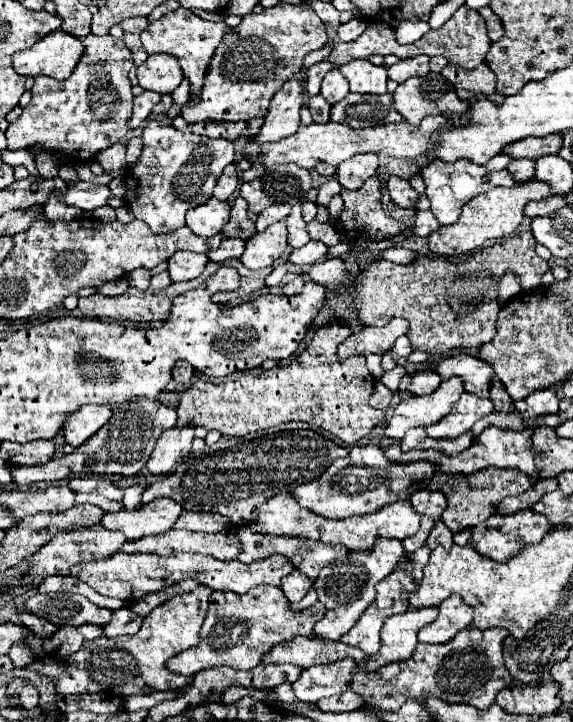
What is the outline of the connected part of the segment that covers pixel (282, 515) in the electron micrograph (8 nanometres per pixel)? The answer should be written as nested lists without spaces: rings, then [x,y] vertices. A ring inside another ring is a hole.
[[[277,494],[253,512],[249,528],[253,532],[261,532],[261,534],[303,536],[303,538],[325,542],[325,544],[343,544],[349,550],[369,550],[377,538],[405,540],[405,538],[413,536],[419,530],[419,520],[421,520],[421,516],[419,516],[419,512],[415,512],[415,508],[411,508],[409,500],[399,500],[395,504],[387,504],[387,508],[379,508],[379,512],[373,512],[373,514],[351,516],[347,520],[327,520],[323,516],[317,516],[317,514],[297,506],[289,494]]]

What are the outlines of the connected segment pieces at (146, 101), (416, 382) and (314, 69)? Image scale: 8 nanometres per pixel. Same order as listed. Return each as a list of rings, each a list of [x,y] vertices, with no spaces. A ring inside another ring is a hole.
[[[143,92],[141,96],[135,96],[129,128],[141,128],[145,124],[145,120],[151,116],[151,110],[159,100],[161,100],[159,92]]]
[[[425,370],[425,372],[419,372],[413,376],[411,384],[409,384],[409,392],[415,394],[415,396],[423,396],[423,394],[429,394],[433,392],[437,386],[441,384],[441,378],[437,372],[433,370]]]
[[[321,60],[321,62],[317,62],[317,64],[313,64],[309,70],[307,70],[307,92],[309,92],[309,96],[313,96],[313,94],[319,94],[319,86],[321,86],[321,80],[323,80],[323,76],[329,72],[329,70],[333,70],[333,68],[337,68],[337,64],[331,64],[329,60]]]

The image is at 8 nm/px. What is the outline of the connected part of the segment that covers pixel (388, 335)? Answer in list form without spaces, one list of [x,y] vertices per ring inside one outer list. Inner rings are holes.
[[[403,318],[389,320],[381,328],[361,328],[353,332],[347,340],[343,340],[343,344],[339,344],[337,356],[339,360],[345,360],[353,354],[371,354],[371,352],[383,354],[393,346],[395,338],[405,332],[407,332],[407,320]]]

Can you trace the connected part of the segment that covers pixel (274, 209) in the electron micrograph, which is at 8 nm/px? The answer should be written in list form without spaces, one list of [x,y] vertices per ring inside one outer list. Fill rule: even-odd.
[[[271,204],[267,206],[259,216],[257,216],[257,232],[263,232],[269,224],[281,220],[281,218],[287,218],[291,212],[291,206],[289,204]]]

